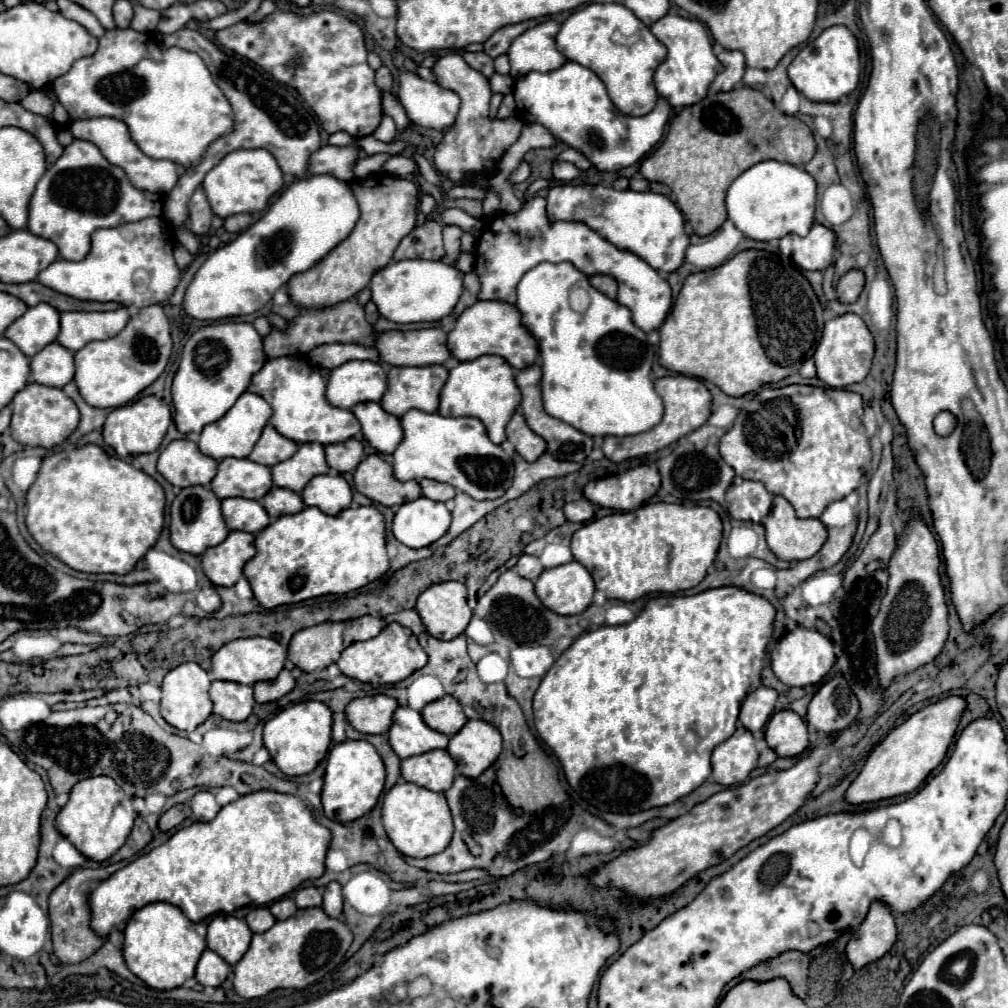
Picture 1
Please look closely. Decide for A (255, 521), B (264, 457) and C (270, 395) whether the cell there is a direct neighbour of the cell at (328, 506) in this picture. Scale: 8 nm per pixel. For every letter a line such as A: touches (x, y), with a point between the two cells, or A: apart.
A: apart
B: apart
C: apart

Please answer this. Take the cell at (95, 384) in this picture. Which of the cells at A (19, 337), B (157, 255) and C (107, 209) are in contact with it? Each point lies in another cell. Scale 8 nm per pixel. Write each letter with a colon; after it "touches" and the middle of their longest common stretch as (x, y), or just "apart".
A: apart
B: touches (150, 305)
C: apart

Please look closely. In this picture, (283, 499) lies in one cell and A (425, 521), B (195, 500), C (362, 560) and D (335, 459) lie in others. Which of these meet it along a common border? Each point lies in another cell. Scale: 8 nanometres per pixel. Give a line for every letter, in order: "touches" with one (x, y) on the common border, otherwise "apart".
A: apart
B: apart
C: touches (288, 514)
D: apart

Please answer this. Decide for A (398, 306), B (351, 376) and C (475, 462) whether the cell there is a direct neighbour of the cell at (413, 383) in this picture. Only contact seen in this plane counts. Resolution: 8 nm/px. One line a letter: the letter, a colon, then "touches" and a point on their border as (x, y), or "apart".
A: apart
B: touches (386, 384)
C: touches (417, 409)

